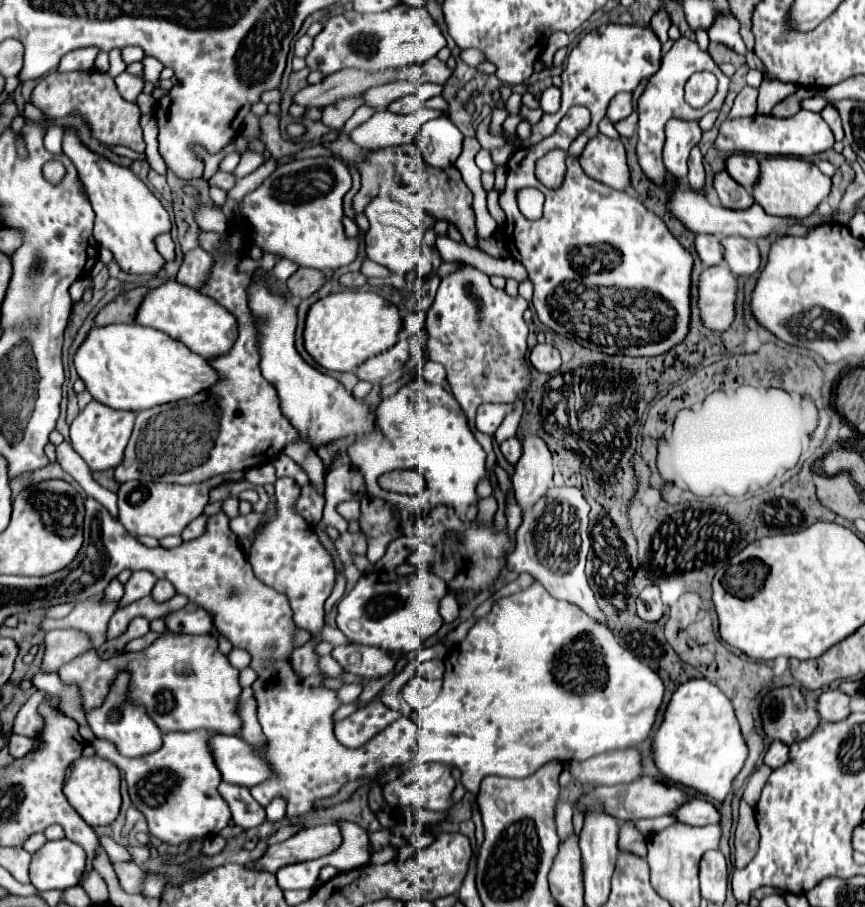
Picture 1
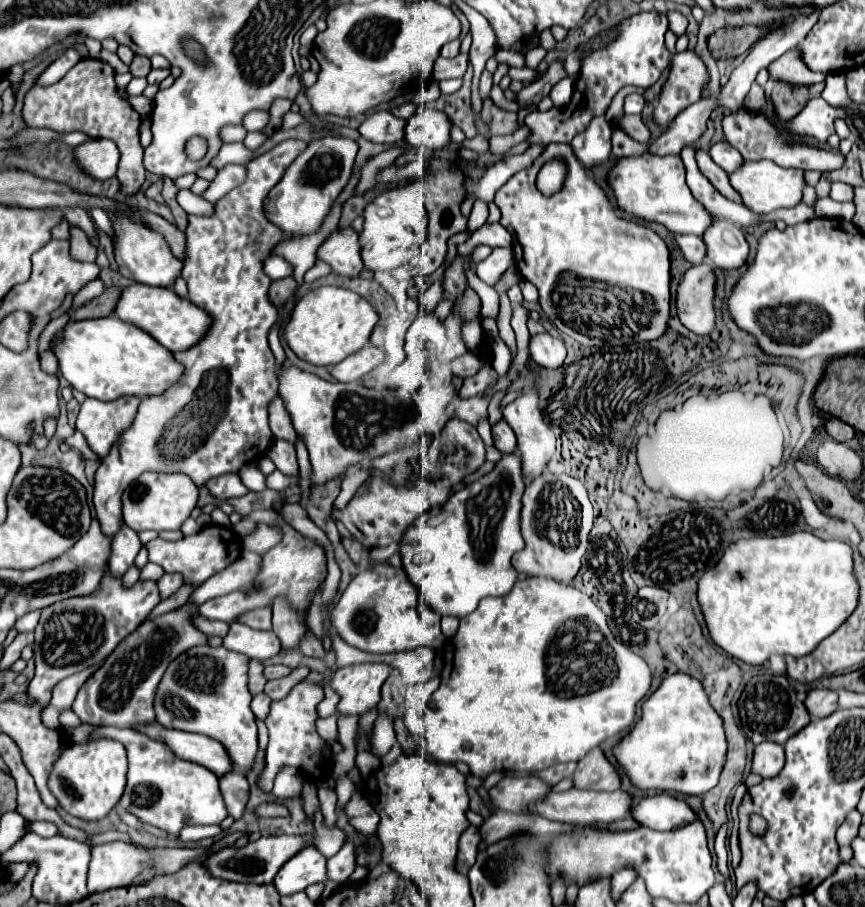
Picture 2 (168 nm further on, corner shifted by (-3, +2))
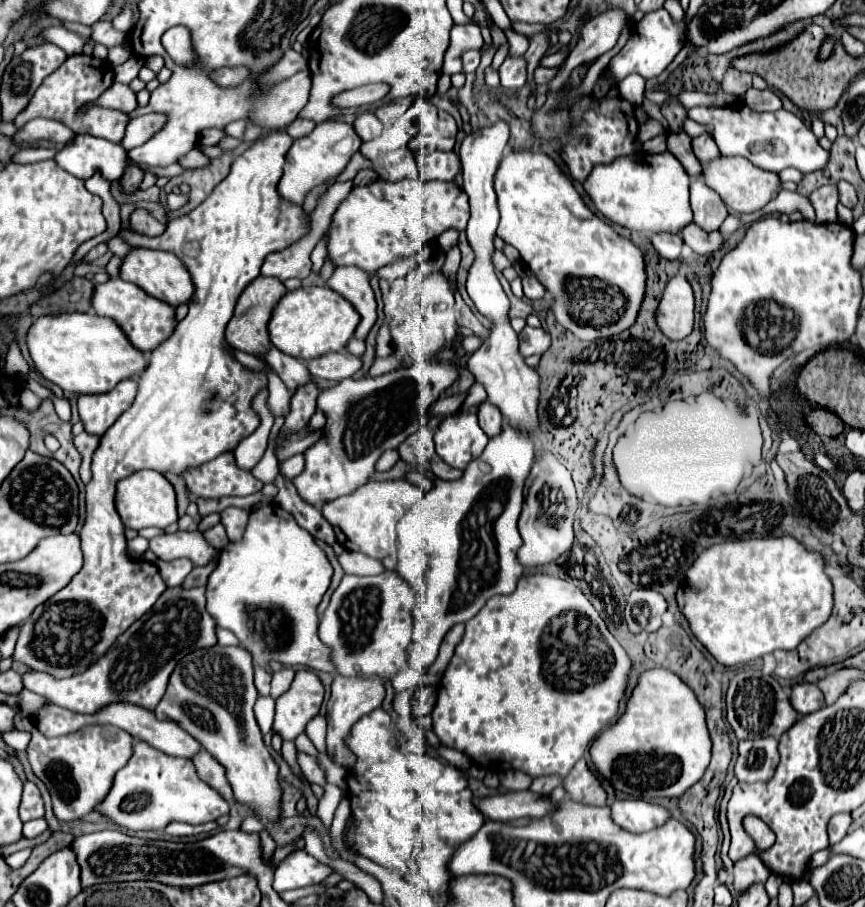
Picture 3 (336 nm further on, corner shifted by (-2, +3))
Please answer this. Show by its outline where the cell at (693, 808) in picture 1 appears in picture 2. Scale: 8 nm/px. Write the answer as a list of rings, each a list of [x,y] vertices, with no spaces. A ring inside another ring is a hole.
[[[656,794],[638,800],[630,808],[630,816],[640,826],[660,830],[660,832],[674,830],[680,828],[682,824],[690,824],[690,820],[696,820],[696,814],[686,802],[668,794]]]

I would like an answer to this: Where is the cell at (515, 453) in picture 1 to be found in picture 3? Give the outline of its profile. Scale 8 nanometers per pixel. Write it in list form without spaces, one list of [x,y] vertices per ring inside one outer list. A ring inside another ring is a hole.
[[[487,401],[481,403],[477,415],[479,415],[479,425],[487,433],[487,437],[499,435],[503,431],[503,415],[491,403],[487,403]]]

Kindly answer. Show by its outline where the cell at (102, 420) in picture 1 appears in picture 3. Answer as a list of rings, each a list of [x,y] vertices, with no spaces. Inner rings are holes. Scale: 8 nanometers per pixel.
[[[127,379],[121,381],[113,391],[103,395],[81,395],[79,397],[79,417],[89,435],[101,437],[121,415],[129,409],[137,395],[137,383]]]

